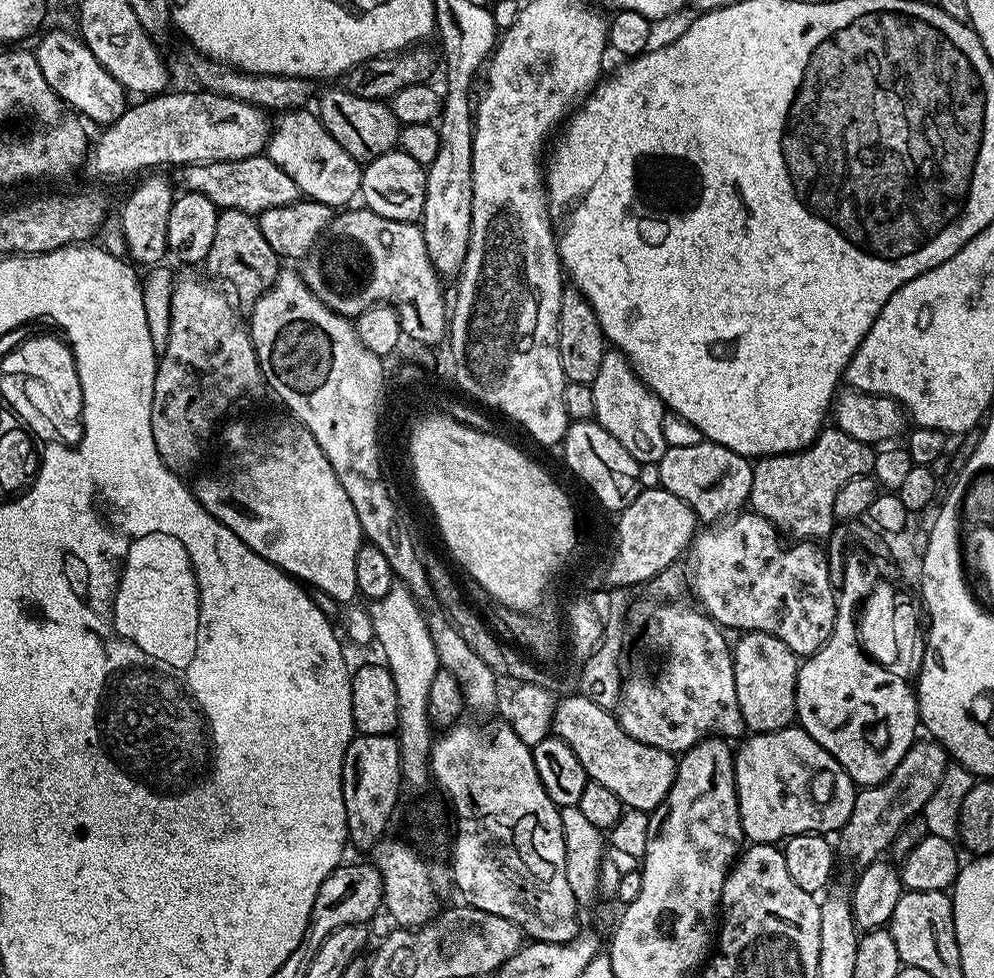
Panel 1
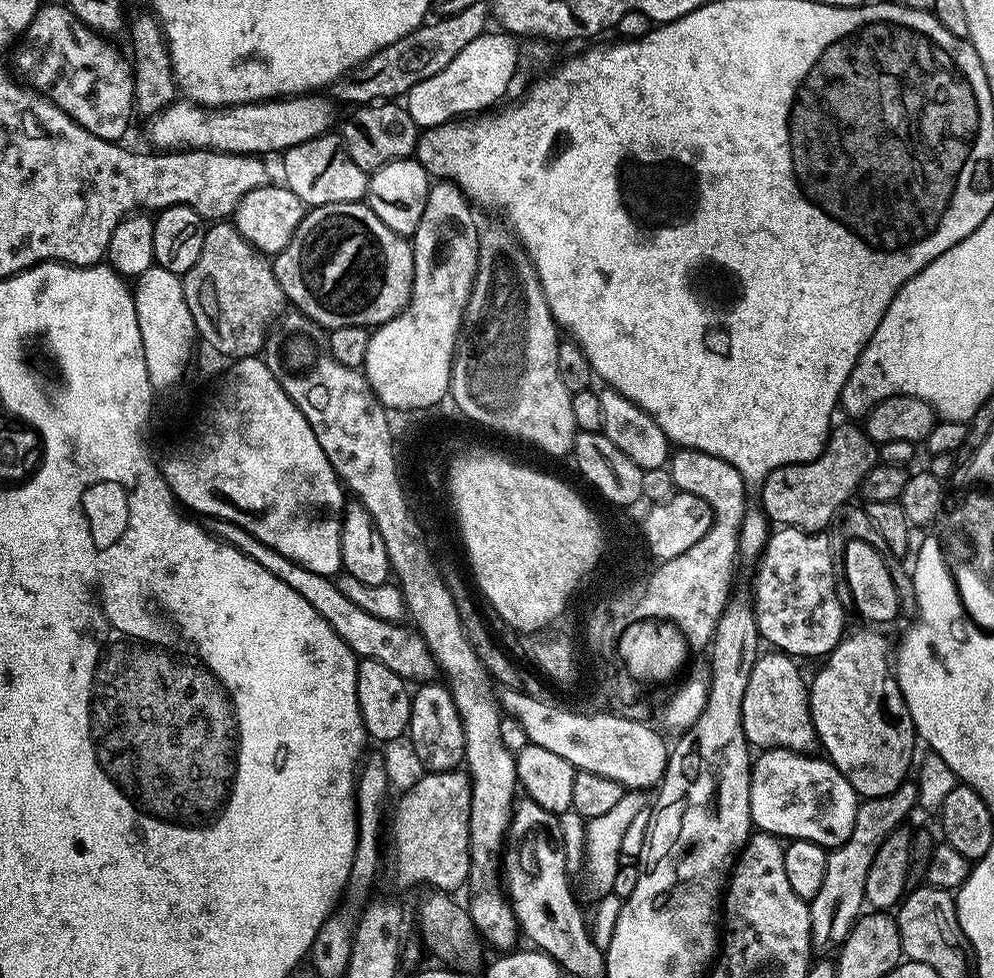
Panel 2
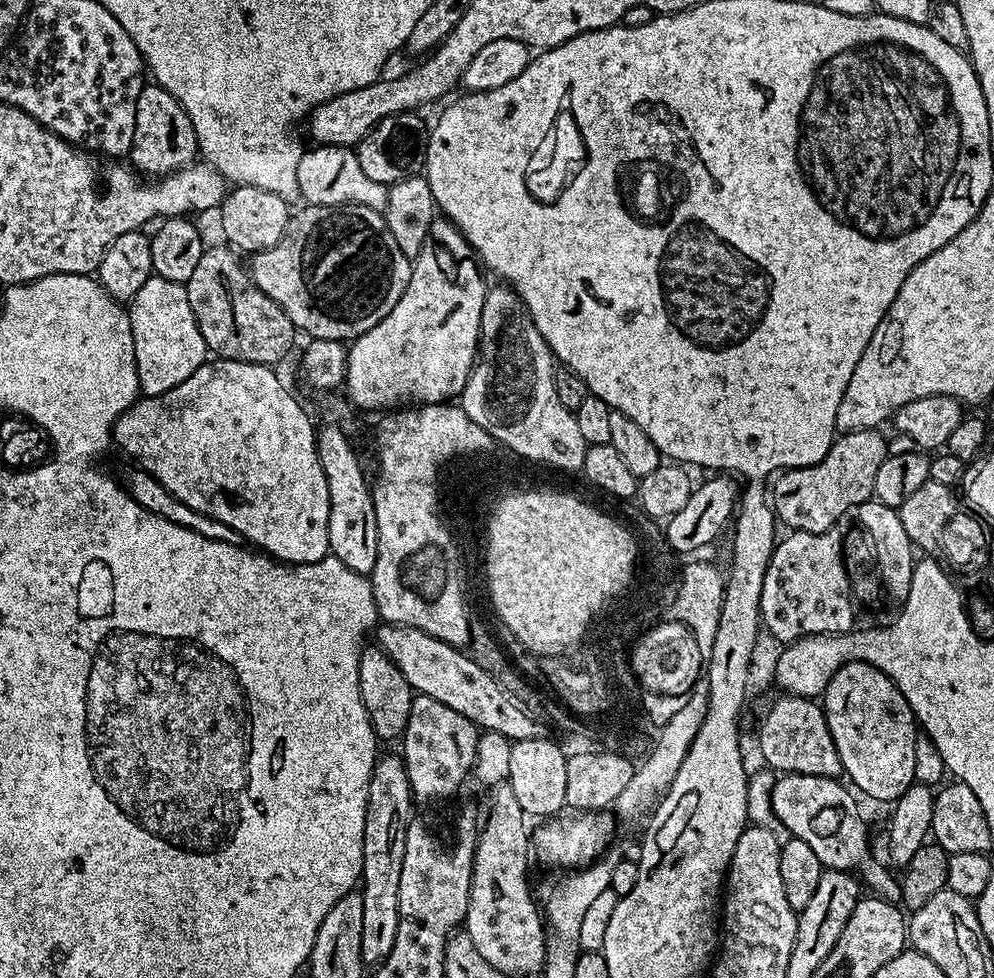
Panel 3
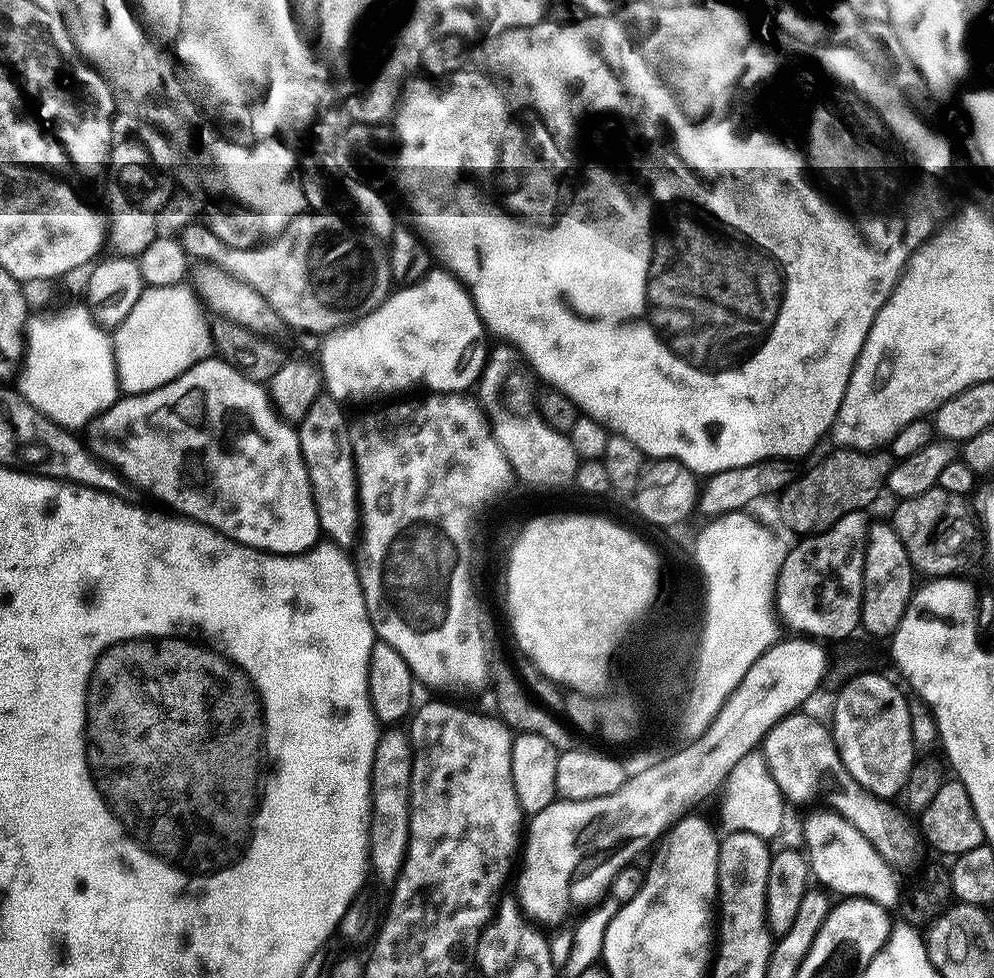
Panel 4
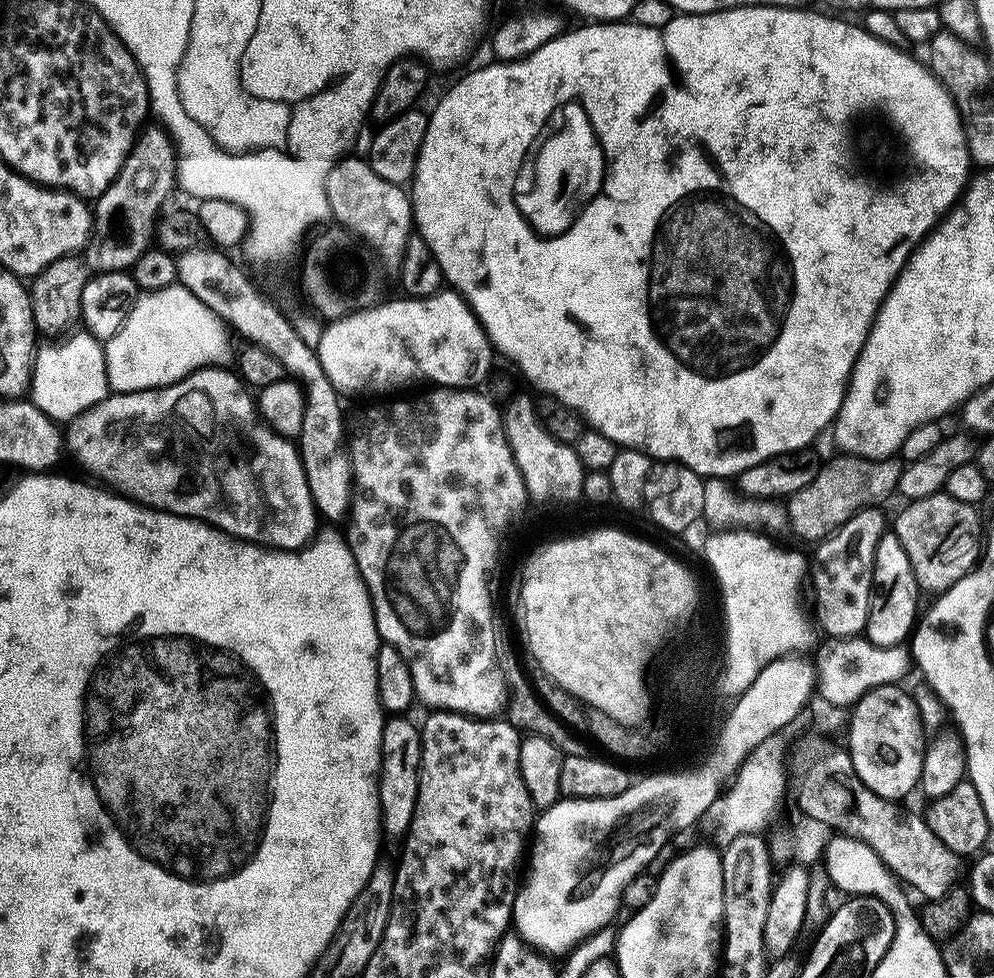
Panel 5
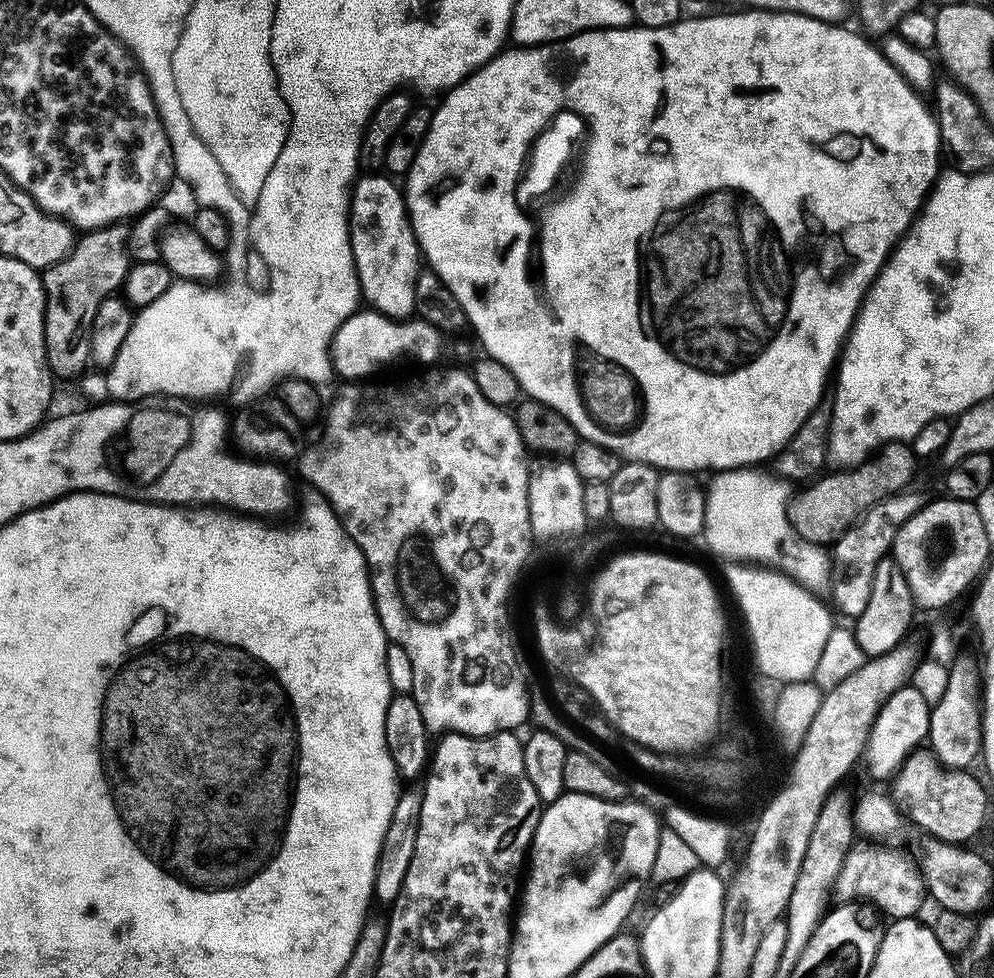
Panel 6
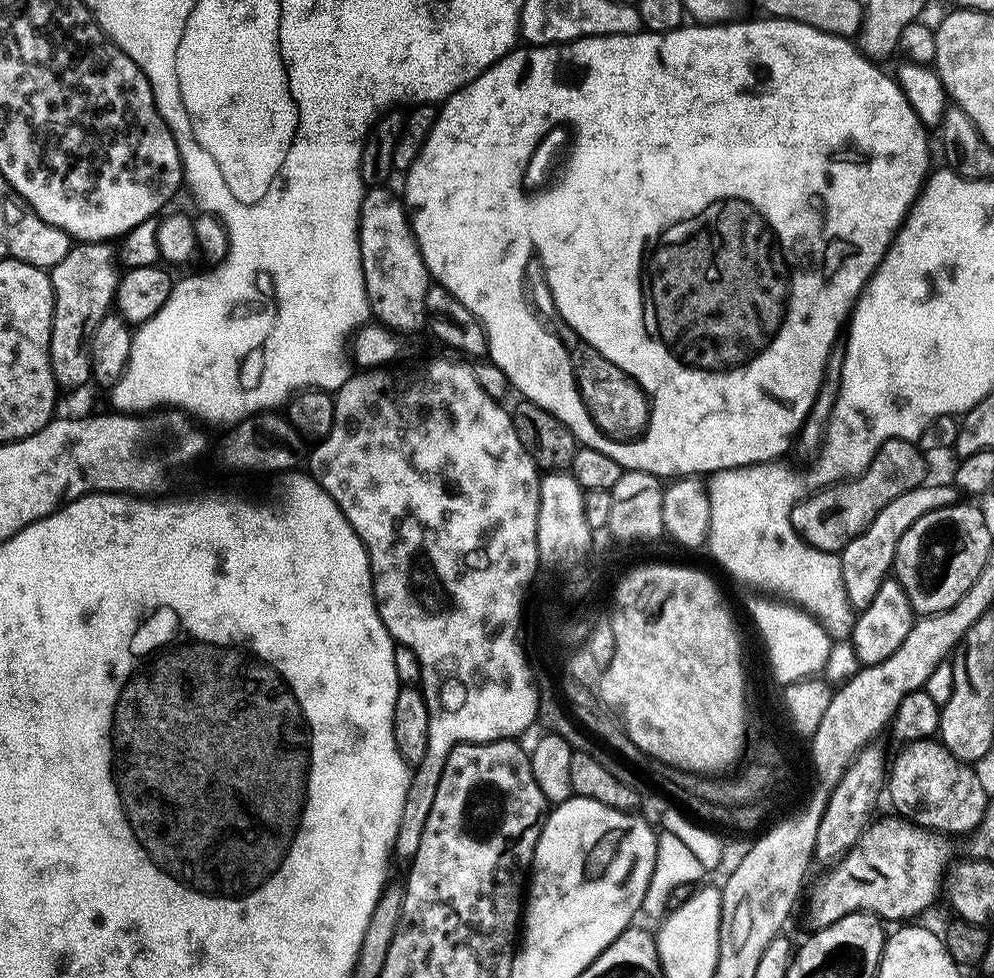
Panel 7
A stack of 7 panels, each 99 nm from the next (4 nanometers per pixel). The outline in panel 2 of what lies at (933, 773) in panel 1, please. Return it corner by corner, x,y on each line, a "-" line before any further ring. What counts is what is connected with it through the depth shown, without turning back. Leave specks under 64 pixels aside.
912,782
900,784
898,790
885,796
865,799
859,805
850,838
844,845
828,852
826,878
822,878
822,886
808,906
812,946
817,953
827,953
824,952
827,948
844,943
848,931
860,919
865,907
866,873
870,870
870,862
874,862
874,854
878,854
878,846
882,846
882,842
886,842
886,838
890,838
890,834
903,825
900,823
911,814
912,808
916,807
916,785

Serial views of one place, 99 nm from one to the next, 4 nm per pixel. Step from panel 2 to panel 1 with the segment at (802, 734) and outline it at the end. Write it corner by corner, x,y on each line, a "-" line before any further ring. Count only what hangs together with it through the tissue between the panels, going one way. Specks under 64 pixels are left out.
746,632
737,637
732,648
734,694
738,694
745,729
755,734
789,727
796,720
796,679
801,661
774,634

